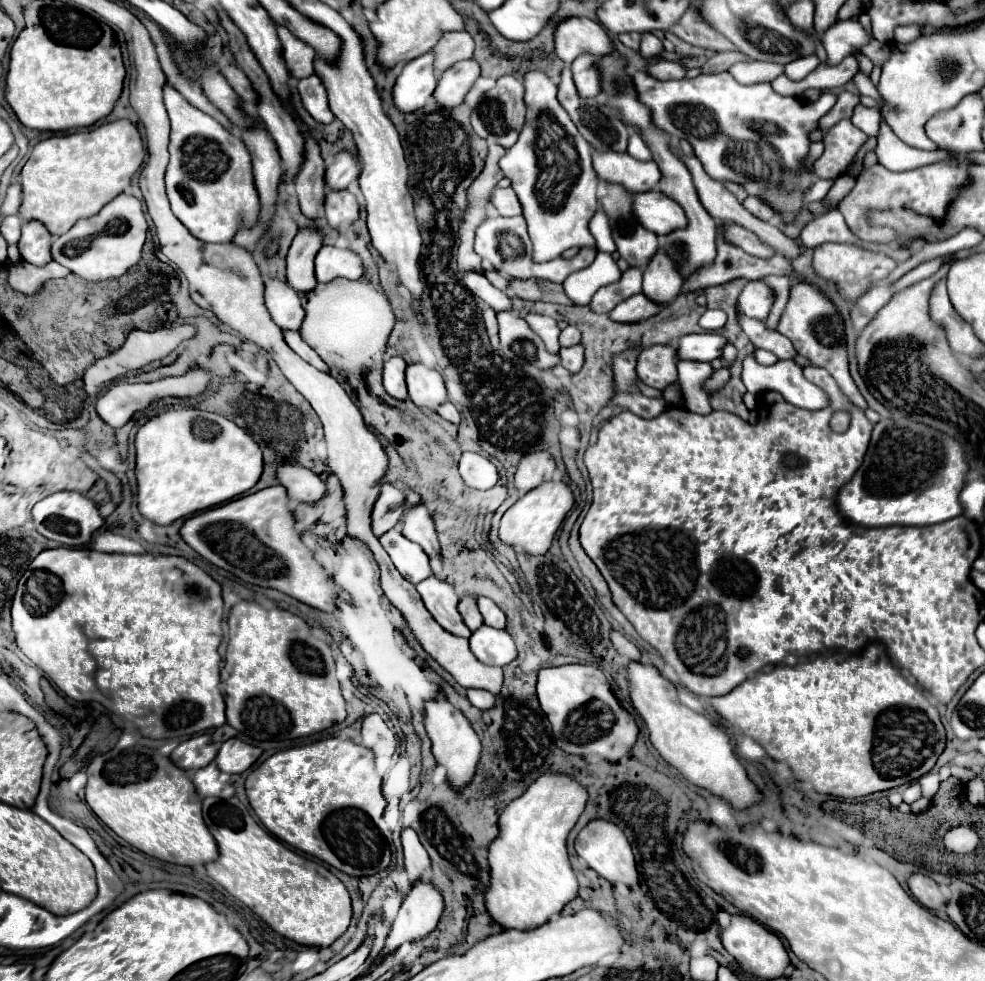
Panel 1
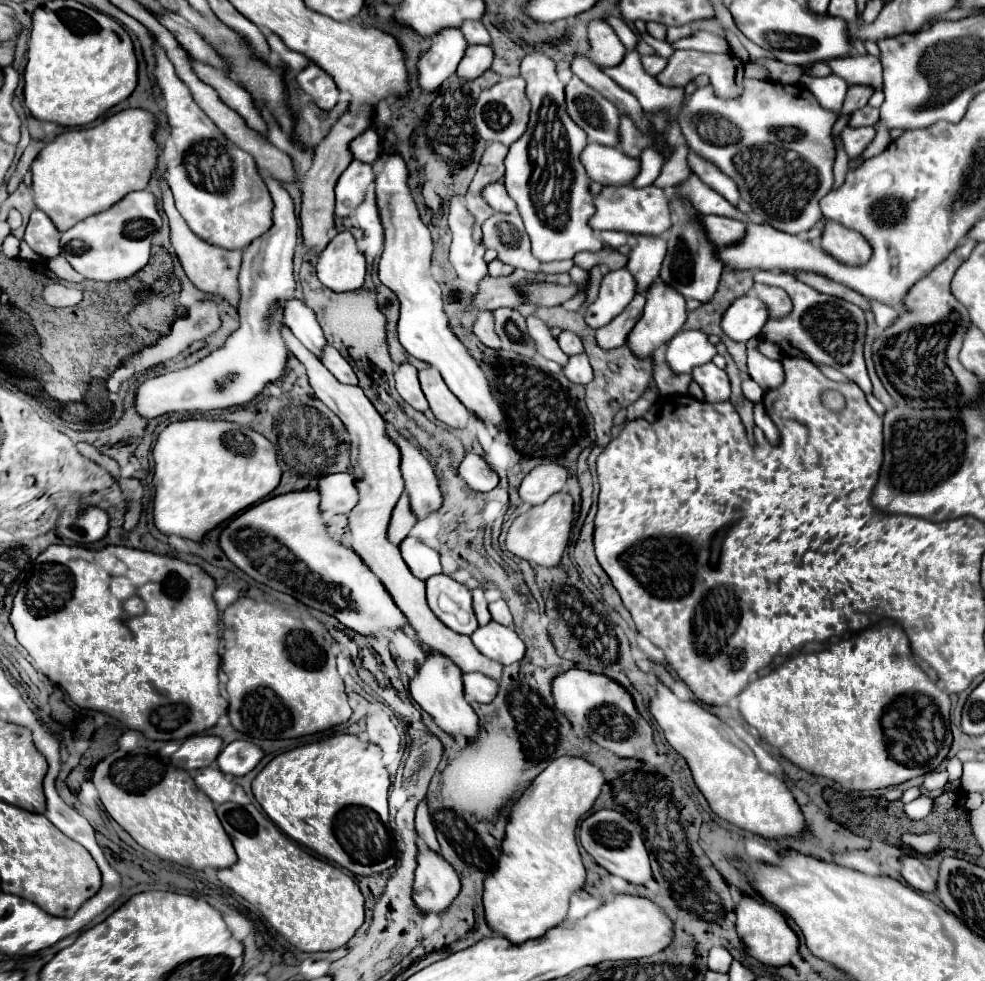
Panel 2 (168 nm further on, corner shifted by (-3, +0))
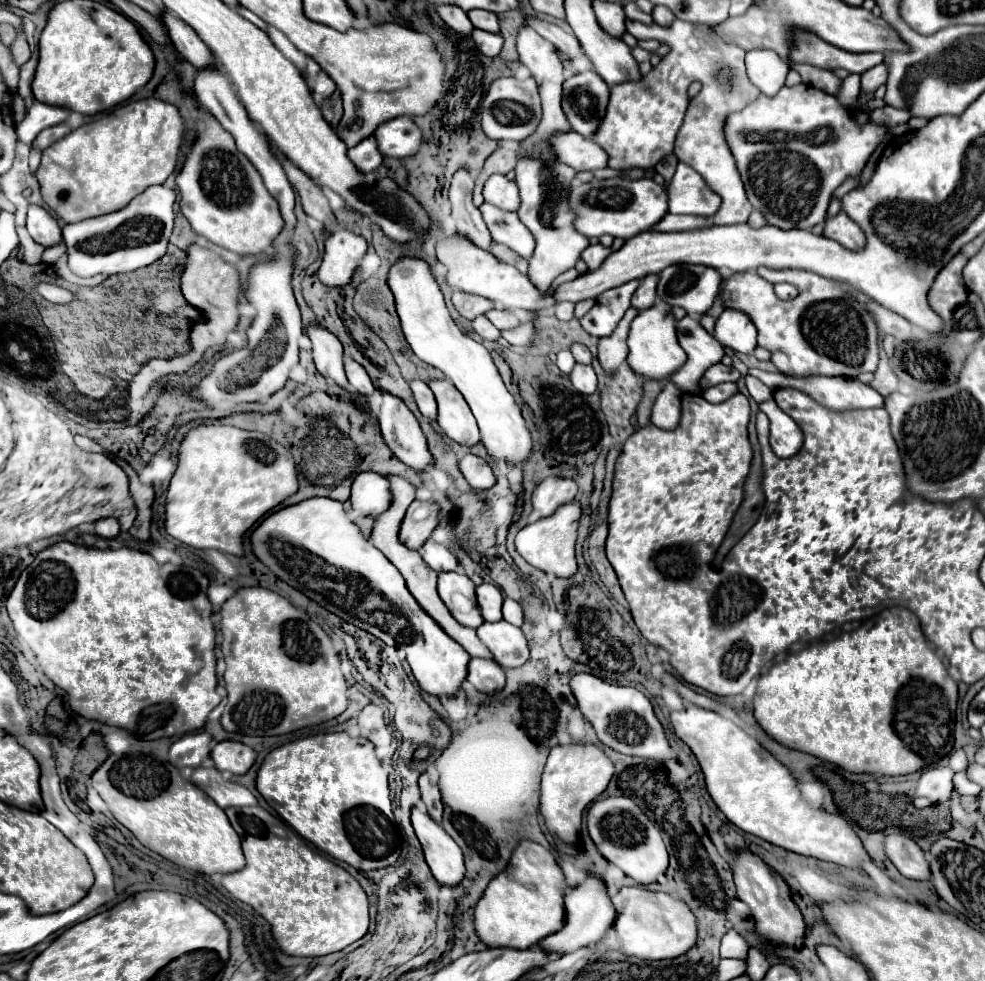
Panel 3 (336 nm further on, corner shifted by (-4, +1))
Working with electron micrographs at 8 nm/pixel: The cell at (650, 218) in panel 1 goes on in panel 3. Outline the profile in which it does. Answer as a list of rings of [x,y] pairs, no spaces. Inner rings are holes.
[[[594,179],[572,187],[572,209],[576,211],[574,227],[586,237],[622,237],[630,239],[642,231],[650,231],[668,213],[668,197],[664,187],[652,179]]]

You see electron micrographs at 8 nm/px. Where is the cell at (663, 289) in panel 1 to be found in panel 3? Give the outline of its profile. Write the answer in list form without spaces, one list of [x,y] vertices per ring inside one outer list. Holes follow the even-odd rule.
[[[664,301],[638,313],[638,317],[630,325],[628,347],[630,347],[628,365],[636,373],[640,373],[644,377],[652,377],[652,379],[670,377],[686,361],[686,353],[682,351],[682,347],[678,345],[678,339],[676,339],[676,317],[672,315],[672,307],[666,305]]]

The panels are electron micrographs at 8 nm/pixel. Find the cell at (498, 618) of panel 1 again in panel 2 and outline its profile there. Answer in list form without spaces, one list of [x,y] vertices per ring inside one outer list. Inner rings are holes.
[[[497,600],[497,602],[491,602],[489,604],[489,610],[491,610],[491,616],[495,622],[499,624],[505,624],[505,626],[511,626],[513,624],[513,616],[509,612],[509,606],[505,600]]]

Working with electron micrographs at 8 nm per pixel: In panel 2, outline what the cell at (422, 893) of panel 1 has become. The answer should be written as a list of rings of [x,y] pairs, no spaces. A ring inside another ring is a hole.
[[[419,844],[413,900],[423,912],[443,912],[459,894],[461,882],[455,868],[435,850]]]

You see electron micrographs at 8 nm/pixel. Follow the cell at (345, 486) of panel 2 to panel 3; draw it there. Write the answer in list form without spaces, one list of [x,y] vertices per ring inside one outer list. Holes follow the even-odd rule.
[[[358,473],[350,487],[348,517],[370,515],[376,517],[390,505],[390,485],[378,473]]]

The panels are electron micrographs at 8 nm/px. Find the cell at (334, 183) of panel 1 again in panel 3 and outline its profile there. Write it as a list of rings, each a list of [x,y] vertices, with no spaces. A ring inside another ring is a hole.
[[[396,117],[378,125],[374,139],[378,141],[378,151],[384,157],[408,157],[414,155],[420,147],[420,129],[412,123],[410,117]]]

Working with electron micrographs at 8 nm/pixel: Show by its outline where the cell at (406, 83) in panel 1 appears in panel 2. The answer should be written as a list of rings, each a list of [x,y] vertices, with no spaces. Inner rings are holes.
[[[445,28],[433,36],[429,52],[419,60],[419,84],[425,92],[437,90],[445,78],[449,78],[463,54],[467,50],[467,40],[459,28]]]

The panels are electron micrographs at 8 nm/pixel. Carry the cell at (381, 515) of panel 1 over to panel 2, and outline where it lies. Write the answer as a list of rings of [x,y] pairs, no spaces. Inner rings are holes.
[[[403,494],[401,502],[397,502],[397,510],[393,510],[393,518],[389,524],[389,540],[393,544],[401,544],[409,536],[409,532],[415,524],[417,524],[417,516],[411,510],[409,496]]]

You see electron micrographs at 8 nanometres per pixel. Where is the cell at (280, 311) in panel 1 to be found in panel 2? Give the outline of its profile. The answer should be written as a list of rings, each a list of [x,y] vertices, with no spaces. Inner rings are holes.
[[[291,298],[285,304],[285,324],[303,342],[303,346],[307,346],[317,358],[323,356],[327,338],[323,334],[323,328],[317,322],[313,310],[309,310],[301,300]]]

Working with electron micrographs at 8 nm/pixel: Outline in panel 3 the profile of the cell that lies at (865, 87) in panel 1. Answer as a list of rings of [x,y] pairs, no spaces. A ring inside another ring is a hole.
[[[798,33],[794,37],[794,49],[790,51],[790,59],[796,63],[808,63],[820,69],[836,69],[842,67],[848,73],[864,73],[866,69],[872,69],[874,65],[882,63],[882,53],[848,53],[842,49],[836,49],[828,45],[826,41],[818,39],[812,33]]]

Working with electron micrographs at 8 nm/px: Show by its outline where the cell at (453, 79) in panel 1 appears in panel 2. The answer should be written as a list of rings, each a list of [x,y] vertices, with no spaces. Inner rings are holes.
[[[473,44],[467,48],[457,74],[465,80],[475,80],[477,76],[481,76],[485,70],[491,68],[493,62],[493,50],[491,46],[481,46],[481,44]]]

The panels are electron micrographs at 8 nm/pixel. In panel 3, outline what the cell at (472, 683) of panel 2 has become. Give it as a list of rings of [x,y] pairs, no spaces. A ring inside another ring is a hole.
[[[472,659],[468,665],[468,681],[480,693],[496,693],[504,687],[504,673],[496,661]]]

